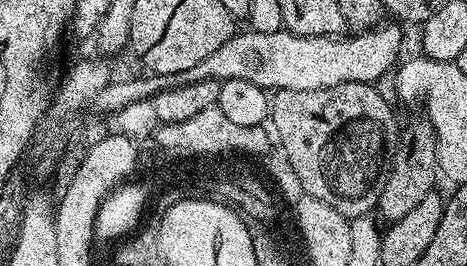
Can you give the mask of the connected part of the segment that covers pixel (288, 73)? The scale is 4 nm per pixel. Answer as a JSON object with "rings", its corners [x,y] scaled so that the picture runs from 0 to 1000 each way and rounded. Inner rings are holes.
{"rings":[[[820,86],[782,124],[756,132],[717,132],[711,139],[645,139],[619,117],[593,124],[546,124],[542,117],[503,120],[501,135],[454,192],[445,222],[368,282],[304,282],[281,305],[238,301],[236,316],[214,342],[206,395],[236,432],[251,429],[255,410],[270,410],[302,380],[319,380],[343,342],[385,327],[422,305],[465,305],[488,297],[531,297],[548,327],[572,342],[615,335],[617,342],[677,342],[694,327],[719,327],[728,312],[756,305],[807,308],[827,274],[854,241],[852,195],[865,184],[865,109],[859,90]]]}

